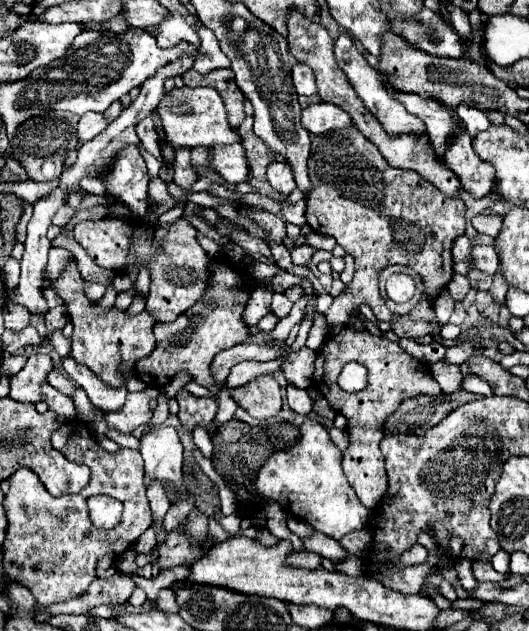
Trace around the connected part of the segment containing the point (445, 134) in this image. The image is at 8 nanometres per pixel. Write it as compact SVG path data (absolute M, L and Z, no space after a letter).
M386 86L386 88L398 102L406 106L410 114L418 116L424 122L430 142L436 150L436 156L442 158L446 150L446 140L454 134L460 118L454 112L446 112L436 100L424 100L422 96L416 96L412 92L400 92L400 90L394 90L392 86Z

